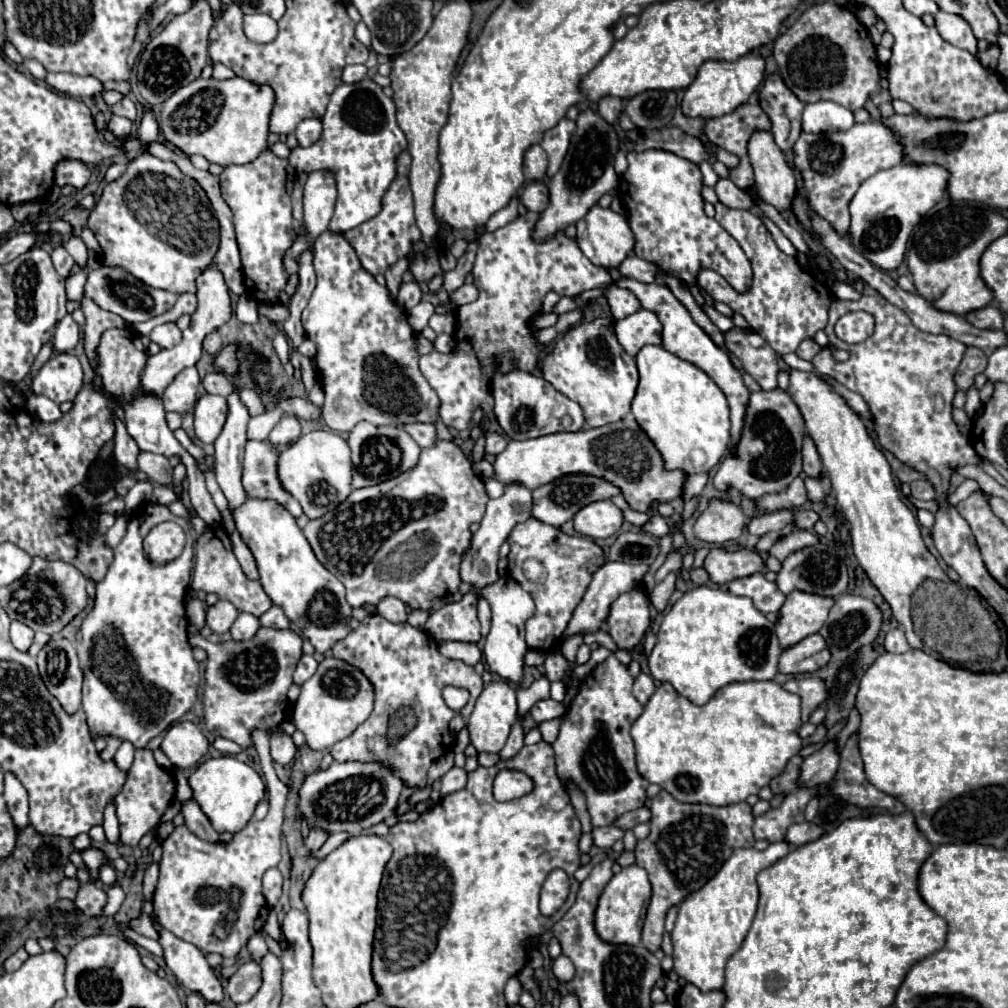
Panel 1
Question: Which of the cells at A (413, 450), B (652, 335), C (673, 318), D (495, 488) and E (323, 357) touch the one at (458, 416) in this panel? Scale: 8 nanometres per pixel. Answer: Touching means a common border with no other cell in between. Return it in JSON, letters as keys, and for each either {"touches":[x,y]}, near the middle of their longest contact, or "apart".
{"A":"apart","B":{"touches":[627,316]},"C":{"touches":[630,291]},"D":"apart","E":{"touches":[429,384]}}

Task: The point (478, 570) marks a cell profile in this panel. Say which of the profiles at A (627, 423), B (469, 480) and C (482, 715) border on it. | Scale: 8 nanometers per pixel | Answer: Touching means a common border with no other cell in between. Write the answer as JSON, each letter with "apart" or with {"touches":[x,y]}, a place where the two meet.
{"A":{"touches":[520,483]},"B":{"touches":[462,558]},"C":"apart"}

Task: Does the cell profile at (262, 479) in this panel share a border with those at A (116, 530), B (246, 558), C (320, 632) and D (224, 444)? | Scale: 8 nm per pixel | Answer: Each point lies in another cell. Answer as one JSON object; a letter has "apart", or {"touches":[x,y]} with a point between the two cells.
{"A":"apart","B":"apart","C":{"touches":[275,500]},"D":{"touches":[242,469]}}

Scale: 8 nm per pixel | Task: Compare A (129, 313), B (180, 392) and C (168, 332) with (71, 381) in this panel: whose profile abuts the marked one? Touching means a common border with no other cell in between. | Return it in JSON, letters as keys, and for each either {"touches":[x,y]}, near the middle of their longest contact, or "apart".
{"A":"apart","B":"apart","C":"apart"}

